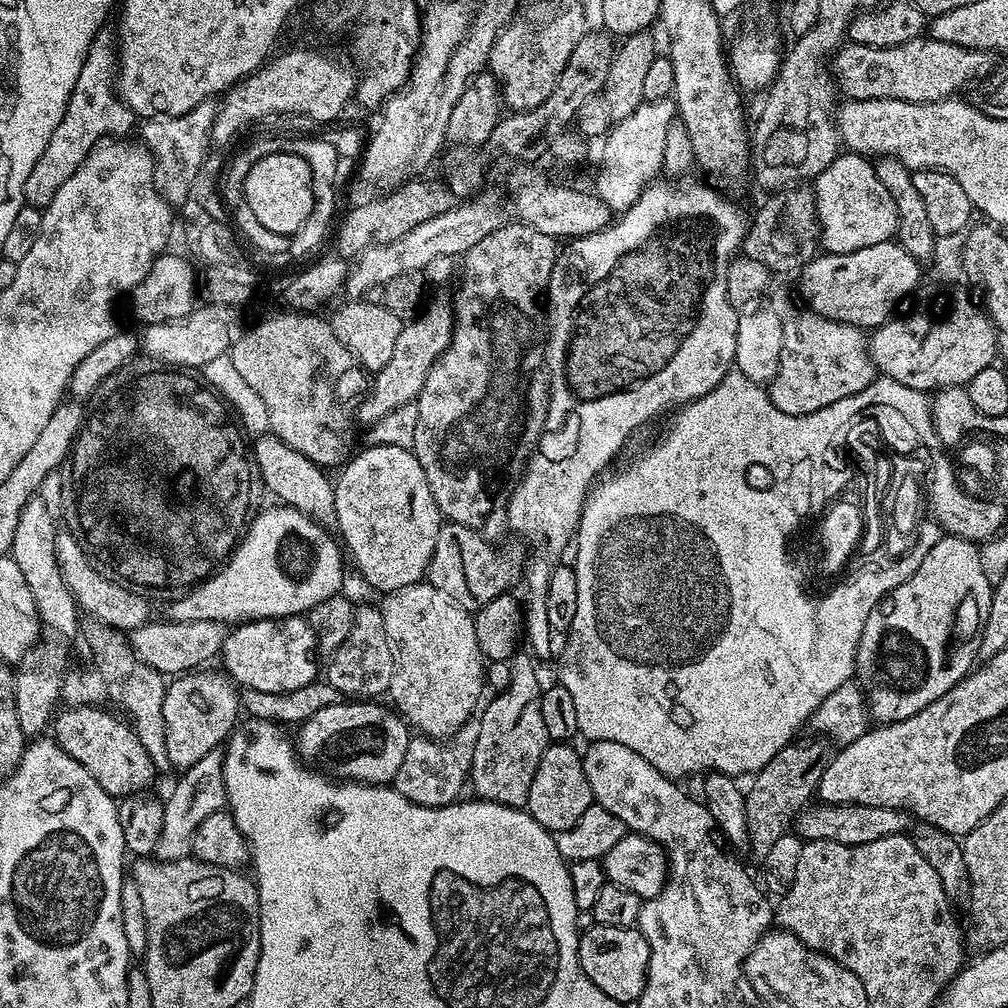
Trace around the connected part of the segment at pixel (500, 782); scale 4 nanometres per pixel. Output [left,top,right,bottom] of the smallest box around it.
[470,650,550,809]

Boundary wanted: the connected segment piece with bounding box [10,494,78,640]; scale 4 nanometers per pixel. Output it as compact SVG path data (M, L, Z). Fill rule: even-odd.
M40 495L31 496L22 506L22 514L18 514L18 526L14 530L14 542L10 555L14 562L18 562L18 570L22 570L22 578L26 578L26 586L30 586L30 594L34 594L34 606L40 615L40 623L56 636L68 640L77 635L78 609L76 600L70 594L66 582L60 573L58 558L56 557L57 521L46 510L46 502L42 502Z

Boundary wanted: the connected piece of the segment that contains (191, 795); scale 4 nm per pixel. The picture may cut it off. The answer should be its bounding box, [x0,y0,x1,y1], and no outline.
[154,751,225,860]

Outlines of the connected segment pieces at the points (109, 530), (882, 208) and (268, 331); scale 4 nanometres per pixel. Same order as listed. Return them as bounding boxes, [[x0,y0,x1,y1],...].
[[70,358,254,590],[814,151,898,254],[230,311,370,469]]

